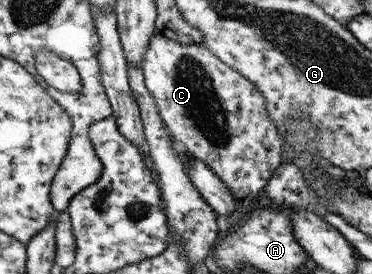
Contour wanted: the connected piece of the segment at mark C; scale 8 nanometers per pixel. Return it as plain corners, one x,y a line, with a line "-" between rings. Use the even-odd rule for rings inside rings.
156,33
145,51
141,69
146,78
147,89
159,106
159,117
173,139
182,142
188,152
202,160
228,186
237,201
265,188
279,165
282,164
283,137
270,121
267,98
257,89
255,82
227,66
219,57
201,44
187,45

